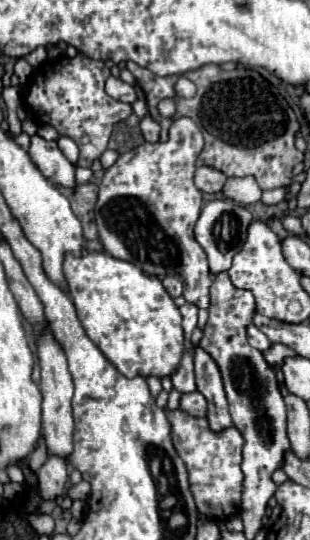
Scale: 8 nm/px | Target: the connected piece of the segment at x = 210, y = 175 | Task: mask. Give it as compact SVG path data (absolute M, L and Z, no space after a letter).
M200 166L196 170L194 182L202 192L220 192L226 182L226 174L218 172L216 168L210 168L210 166Z

